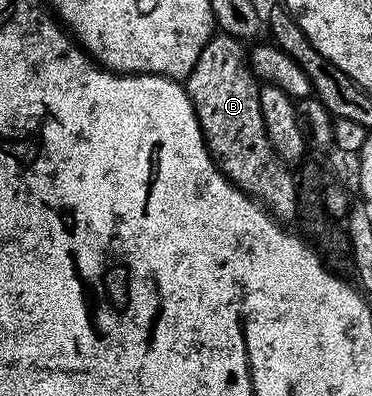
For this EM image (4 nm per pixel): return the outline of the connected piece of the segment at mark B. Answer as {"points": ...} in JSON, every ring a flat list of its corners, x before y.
{"points":[[222,34,212,35,211,41,205,46,205,50,201,50,201,58,197,58,197,66,193,66,193,70,187,75,185,87,195,107,195,113,199,119,199,125,203,131,207,149,211,151,211,157,214,158,215,163,219,165,219,168,227,176,227,179,233,181,242,192,246,192,247,195,252,196,254,200,258,200,276,220,280,222,291,222,287,220,294,221,299,211,299,185,297,183,297,176,294,171,290,172,290,170,287,169,290,168,288,161,282,160,282,158,276,154,274,146,269,142,269,134,265,134,265,122,261,118,261,102,259,101,261,84,260,81,256,80,255,73,251,71,249,52,245,47,244,41,237,39,236,36,225,36]]}

